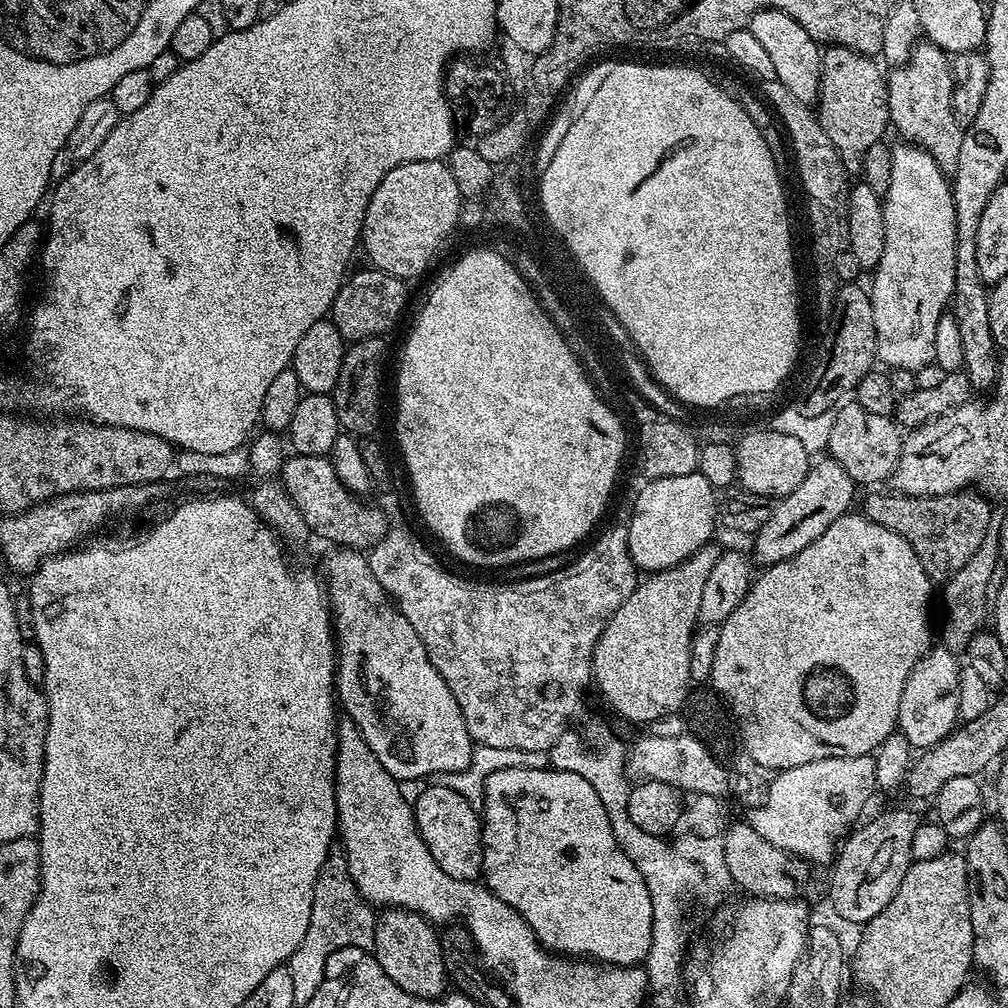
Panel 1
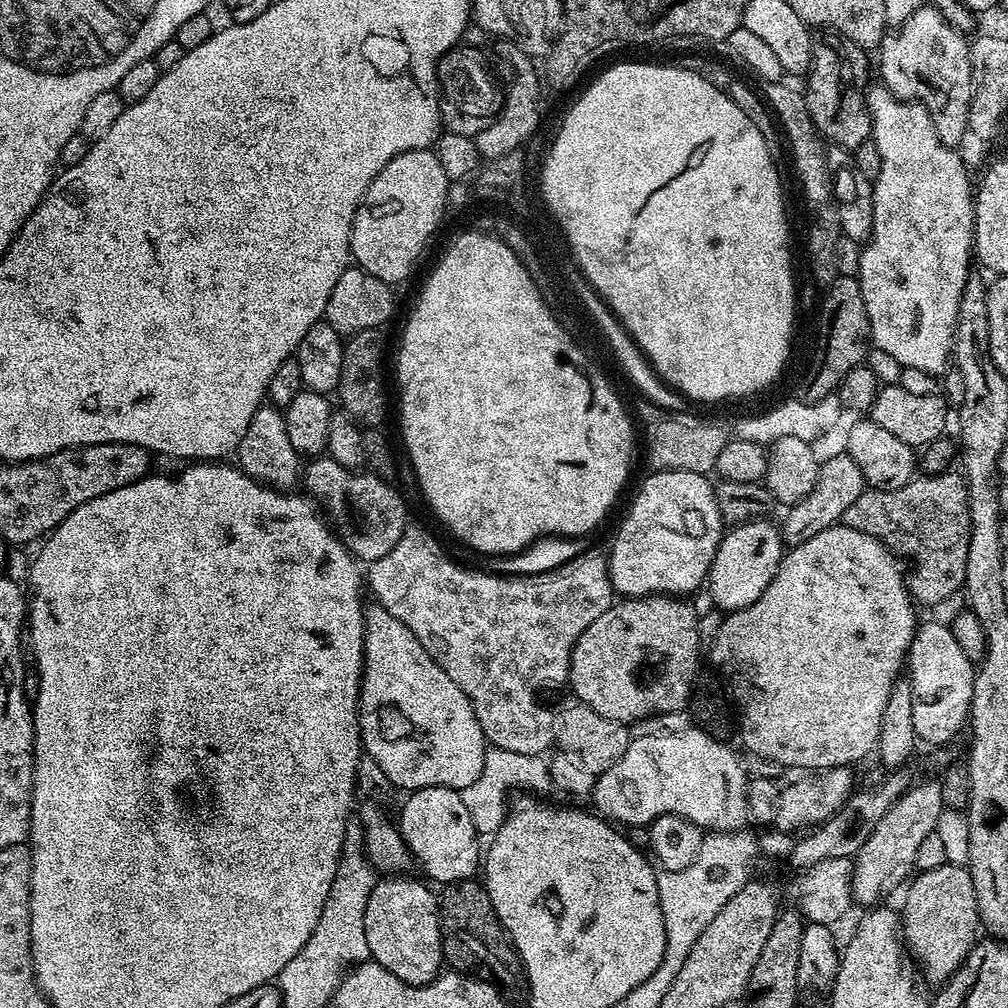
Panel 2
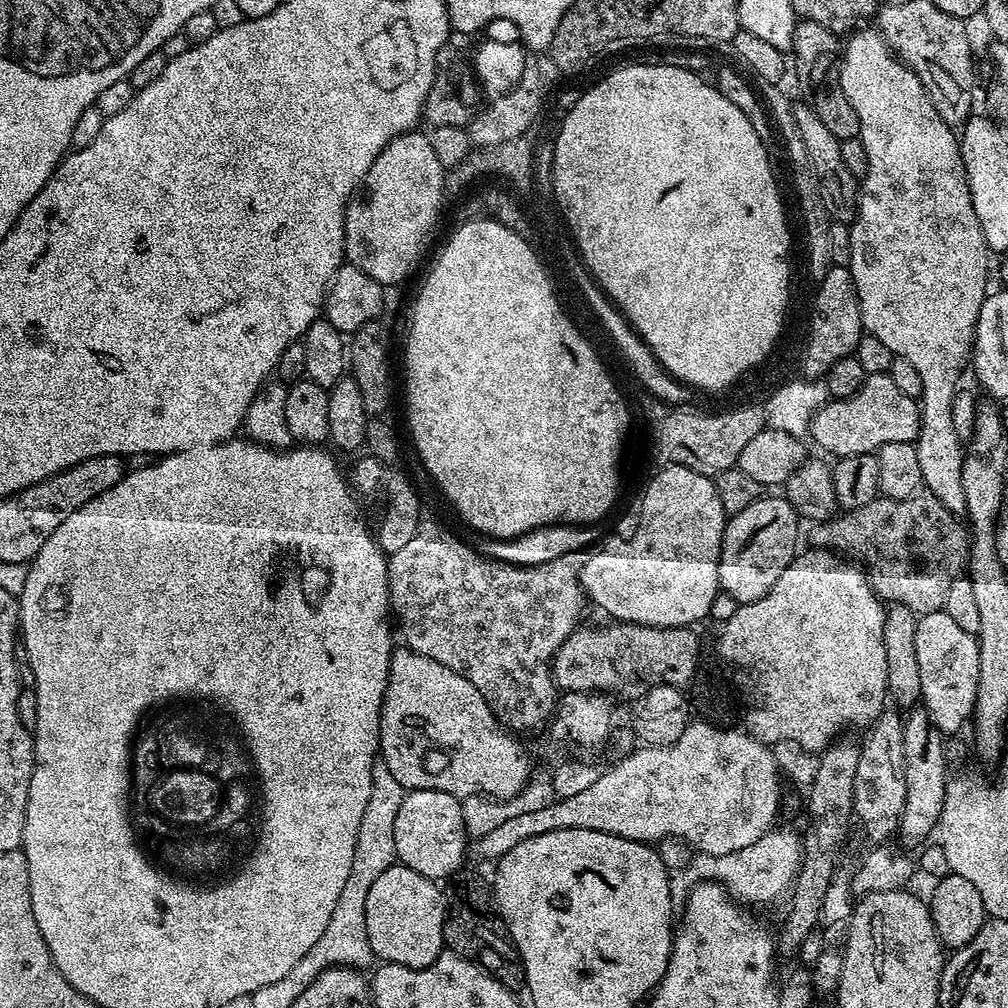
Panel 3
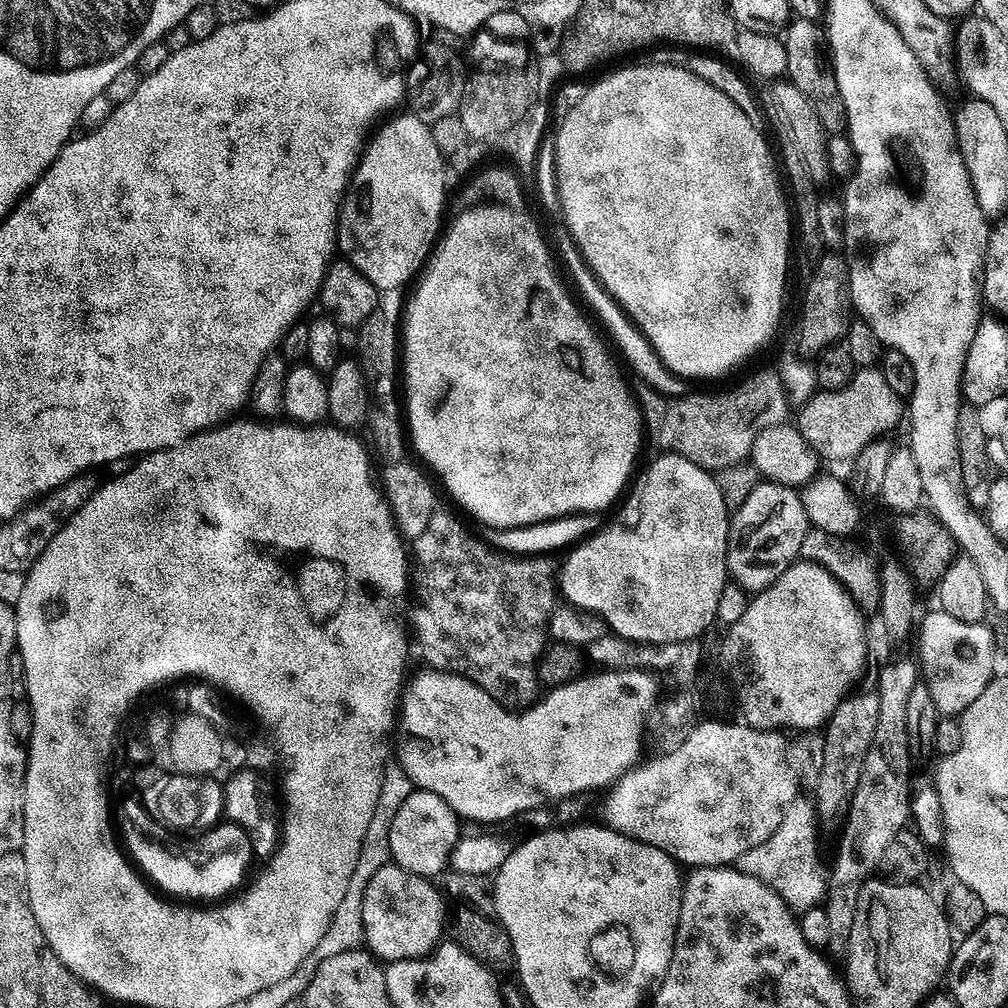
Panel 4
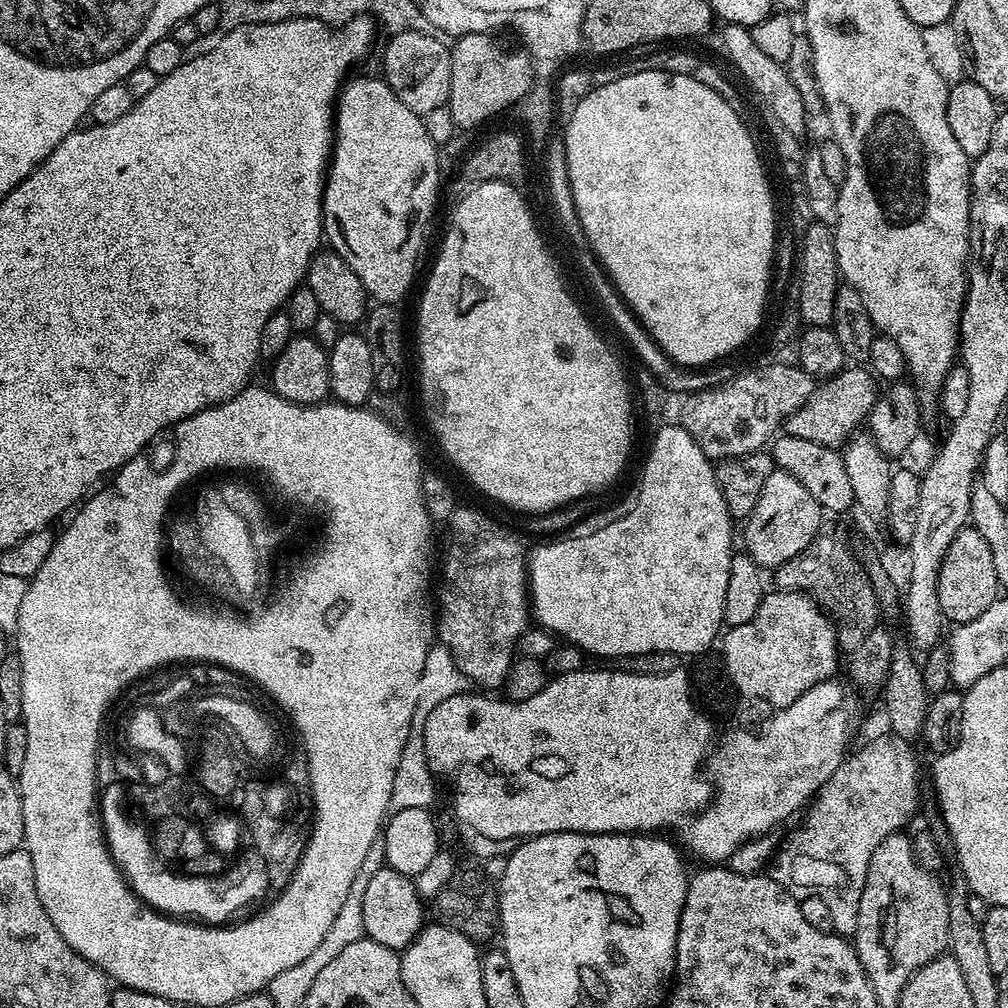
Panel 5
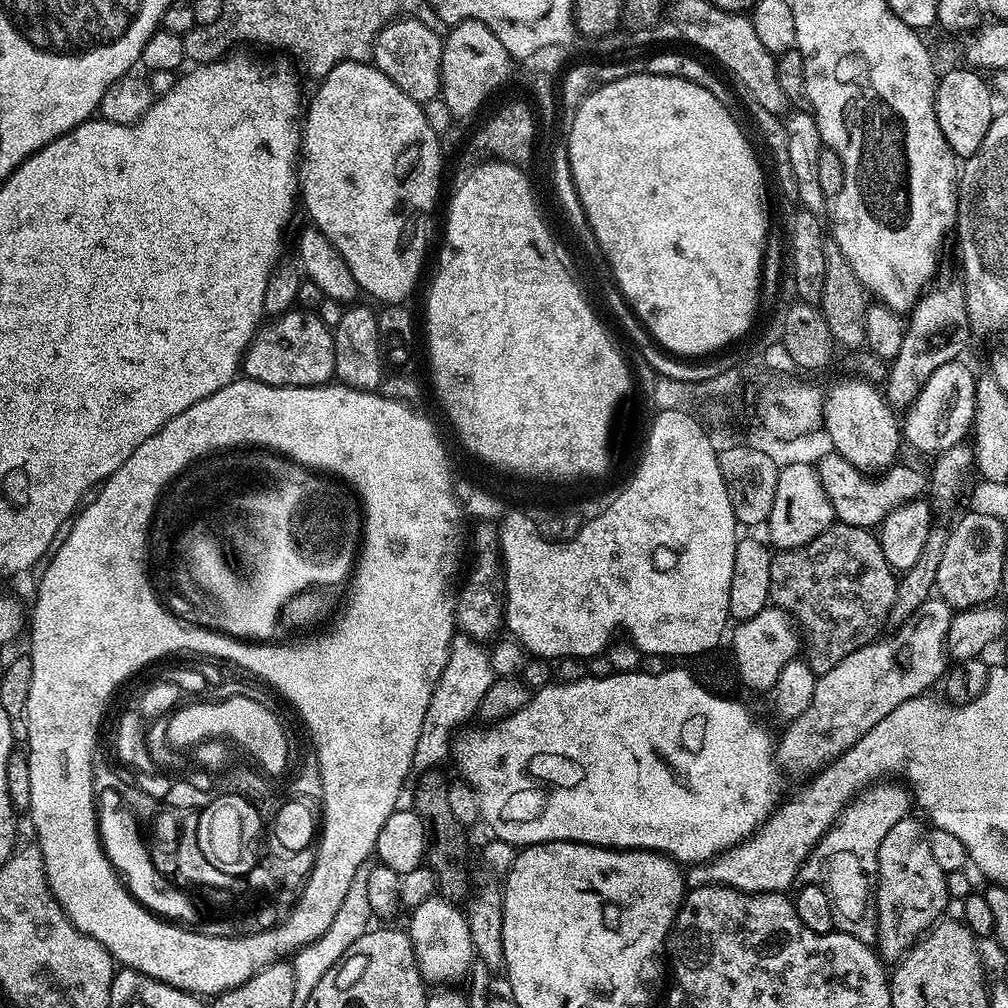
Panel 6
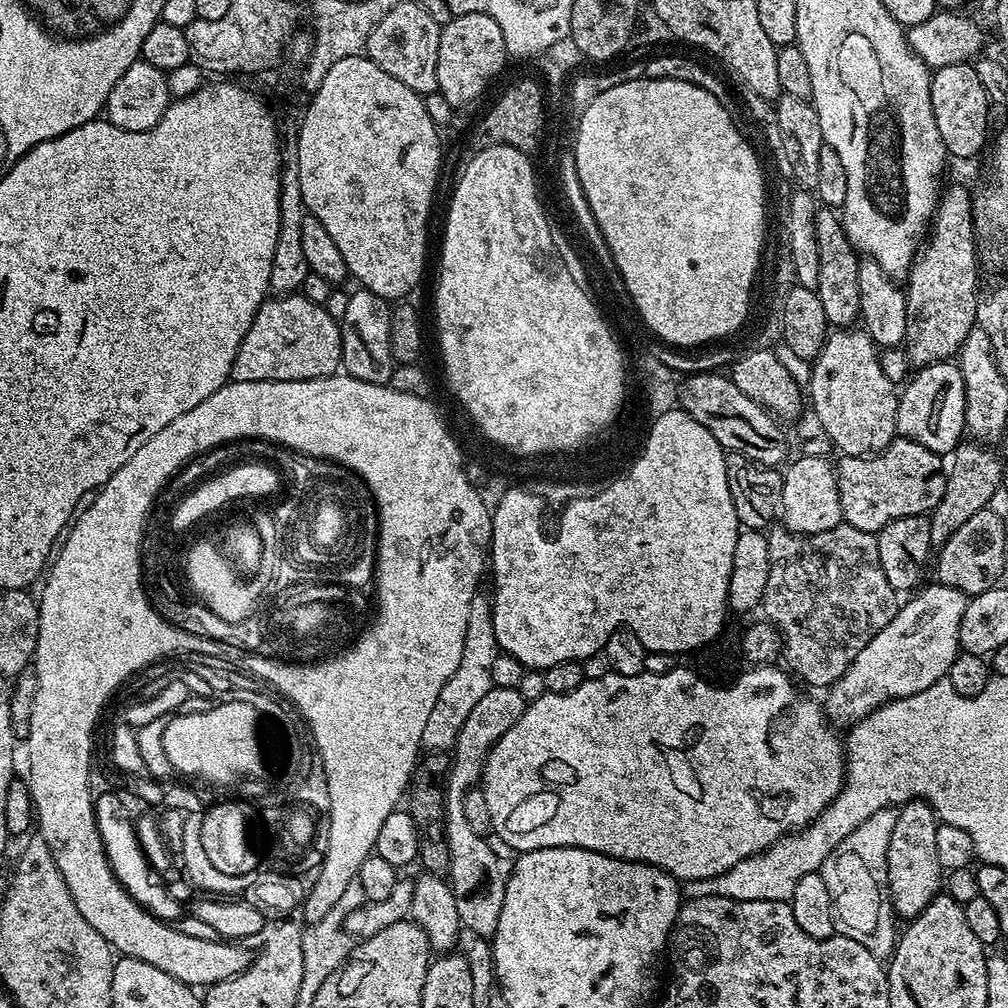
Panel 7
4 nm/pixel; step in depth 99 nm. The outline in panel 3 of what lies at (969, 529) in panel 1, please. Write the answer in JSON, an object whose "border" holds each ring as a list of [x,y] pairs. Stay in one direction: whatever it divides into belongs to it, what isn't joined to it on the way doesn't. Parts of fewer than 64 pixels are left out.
{"border":[[[921,490],[902,500],[879,496],[863,506],[847,509],[829,520],[817,521],[809,528],[809,547],[827,548],[829,551],[844,554],[850,552],[857,557],[854,557],[857,561],[863,559],[865,562],[860,562],[866,565],[869,580],[877,596],[890,604],[900,603],[917,616],[941,611],[951,583],[961,579],[967,569],[970,534],[965,523],[927,490]]]}

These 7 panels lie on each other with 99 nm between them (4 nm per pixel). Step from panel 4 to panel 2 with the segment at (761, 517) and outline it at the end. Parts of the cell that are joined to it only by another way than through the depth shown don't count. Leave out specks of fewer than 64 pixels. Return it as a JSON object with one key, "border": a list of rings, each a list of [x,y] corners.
{"border":[[[762,519],[735,525],[721,537],[706,581],[706,589],[719,611],[730,613],[745,609],[761,597],[773,580],[784,553],[784,543],[779,527],[769,522]]]}

